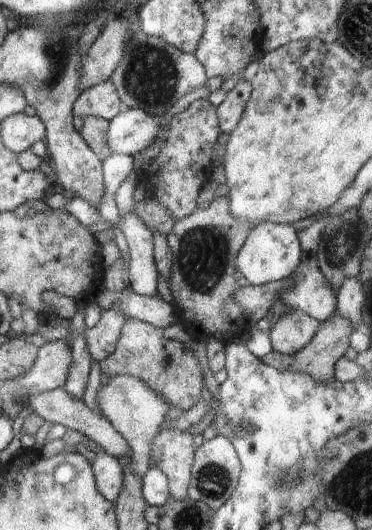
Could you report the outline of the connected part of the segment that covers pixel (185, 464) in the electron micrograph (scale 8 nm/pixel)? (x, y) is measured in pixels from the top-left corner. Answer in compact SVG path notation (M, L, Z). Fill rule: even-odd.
M176 428L162 429L151 443L150 462L166 475L170 496L186 499L196 451L192 433Z

